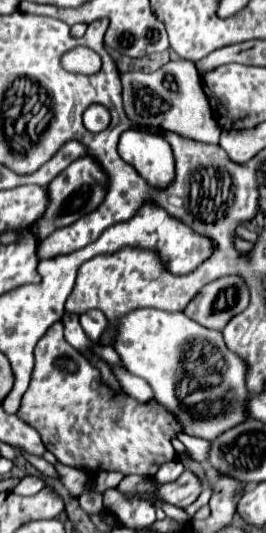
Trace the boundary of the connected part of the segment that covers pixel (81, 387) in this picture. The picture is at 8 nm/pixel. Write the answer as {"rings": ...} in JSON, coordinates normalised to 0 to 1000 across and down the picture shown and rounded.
{"rings":[[[207,604],[139,642],[132,649],[132,690],[117,702],[117,720],[86,739],[79,765],[64,773],[79,788],[124,799],[184,848],[214,856],[229,871],[252,874],[327,874],[350,889],[380,882],[440,882],[462,889],[583,889],[613,867],[658,863],[658,848],[643,826],[665,811],[688,811],[680,795],[613,760],[523,758],[515,750],[470,750],[455,758],[425,758],[410,750],[410,732],[380,720],[380,705],[320,668],[305,668],[282,653],[259,653],[237,634],[237,604]]]}

